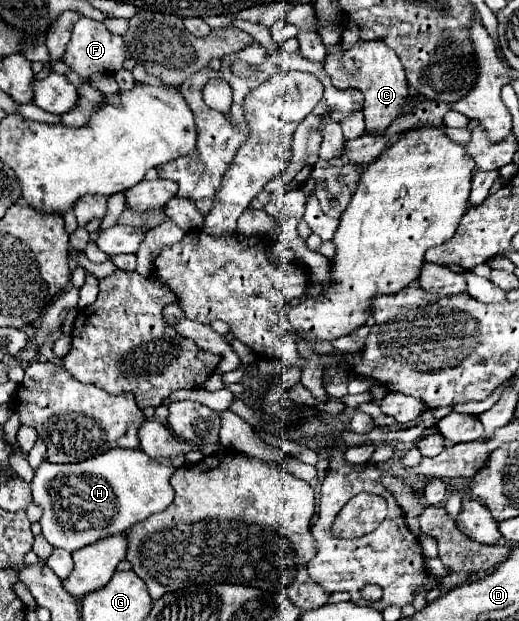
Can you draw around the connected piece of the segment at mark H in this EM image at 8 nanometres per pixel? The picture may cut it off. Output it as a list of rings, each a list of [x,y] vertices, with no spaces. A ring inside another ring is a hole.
[[[110,449],[80,463],[44,461],[32,479],[34,503],[42,507],[42,535],[52,547],[72,553],[98,539],[124,533],[172,503],[172,473],[170,459],[152,459],[140,449]]]

